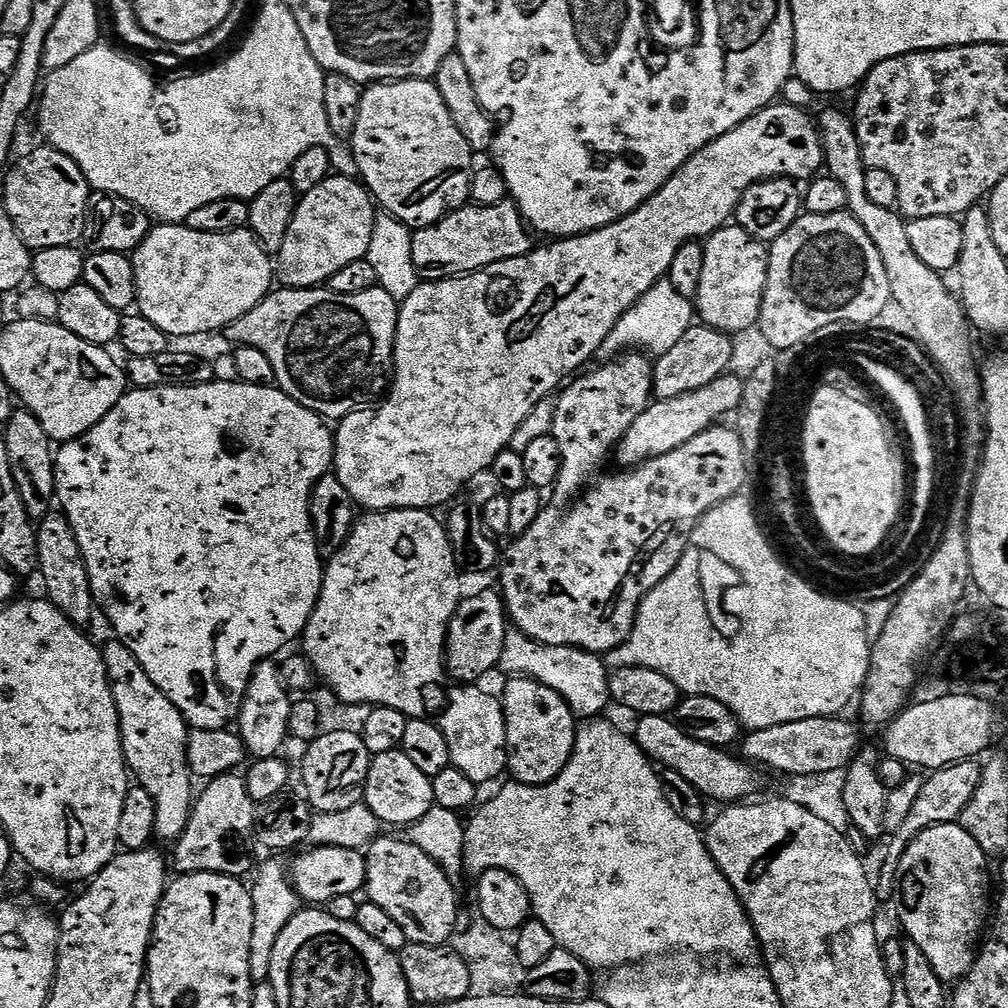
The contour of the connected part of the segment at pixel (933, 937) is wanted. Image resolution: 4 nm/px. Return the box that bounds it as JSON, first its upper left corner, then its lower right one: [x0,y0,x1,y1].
[895,823,990,982]

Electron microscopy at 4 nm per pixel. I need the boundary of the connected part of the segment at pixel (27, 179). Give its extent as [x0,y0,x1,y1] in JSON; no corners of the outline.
[2,147,90,249]

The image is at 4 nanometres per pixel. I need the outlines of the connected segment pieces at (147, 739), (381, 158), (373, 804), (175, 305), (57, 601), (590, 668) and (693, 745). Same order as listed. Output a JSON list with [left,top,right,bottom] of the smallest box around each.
[[102,638,194,842],[350,80,474,230],[363,751,435,825],[130,223,274,338],[36,510,92,626],[498,628,610,718],[634,715,752,802]]

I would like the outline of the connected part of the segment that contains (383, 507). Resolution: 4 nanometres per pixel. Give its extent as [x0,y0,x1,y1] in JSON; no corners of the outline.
[334,102,825,512]

